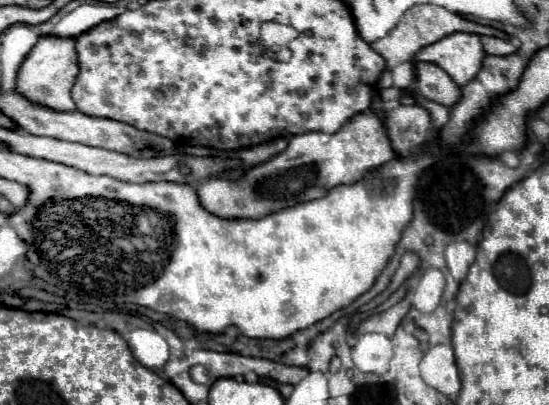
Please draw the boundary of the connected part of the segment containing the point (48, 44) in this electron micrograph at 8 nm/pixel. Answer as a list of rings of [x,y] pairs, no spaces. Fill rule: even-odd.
[[[42,36],[18,70],[16,90],[22,92],[22,96],[26,96],[28,100],[34,100],[34,104],[42,104],[42,106],[48,106],[54,110],[74,110],[76,106],[70,96],[70,90],[80,72],[80,68],[76,64],[78,54],[76,54],[74,46],[76,46],[76,38]]]

